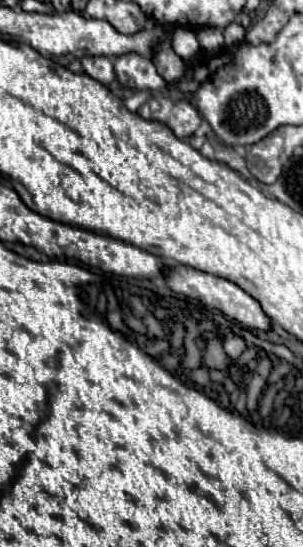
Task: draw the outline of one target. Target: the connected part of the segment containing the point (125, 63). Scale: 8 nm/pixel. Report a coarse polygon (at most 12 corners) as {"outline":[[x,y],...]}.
{"outline":[[137,52],[113,58],[117,78],[131,90],[159,90],[165,80]]}

